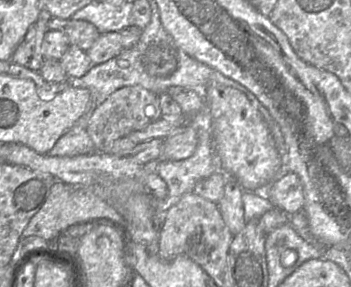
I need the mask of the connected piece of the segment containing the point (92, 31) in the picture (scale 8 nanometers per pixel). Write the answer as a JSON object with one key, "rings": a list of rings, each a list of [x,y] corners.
{"rings":[[[52,17],[48,21],[49,30],[59,30],[75,45],[86,51],[99,38],[101,33],[95,25],[86,20],[61,19]]]}

